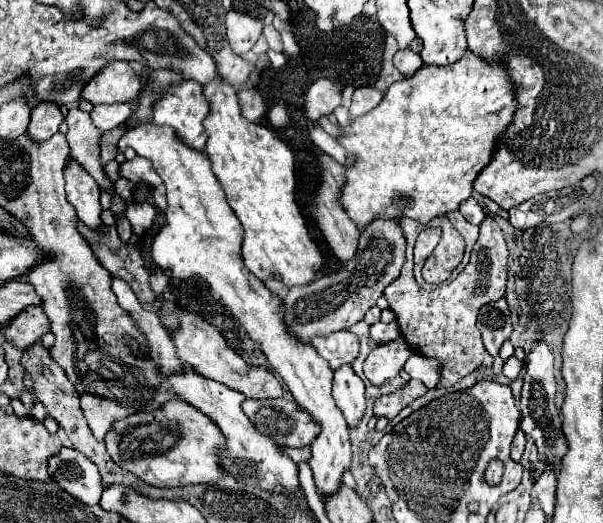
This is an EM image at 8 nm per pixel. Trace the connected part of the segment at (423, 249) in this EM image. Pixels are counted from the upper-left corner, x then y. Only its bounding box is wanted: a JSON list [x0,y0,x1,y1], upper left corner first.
[414,227,442,290]

